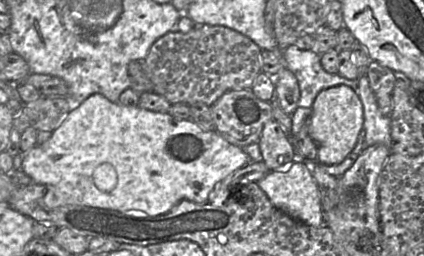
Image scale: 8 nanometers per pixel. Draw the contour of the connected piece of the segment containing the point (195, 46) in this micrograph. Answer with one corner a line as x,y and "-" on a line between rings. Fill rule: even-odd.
196,24
188,33
171,31
157,39
143,62
143,71
153,84
153,93
163,96
170,104
192,105
202,102
212,106
224,93
251,89
261,72
260,47
245,35
224,26

